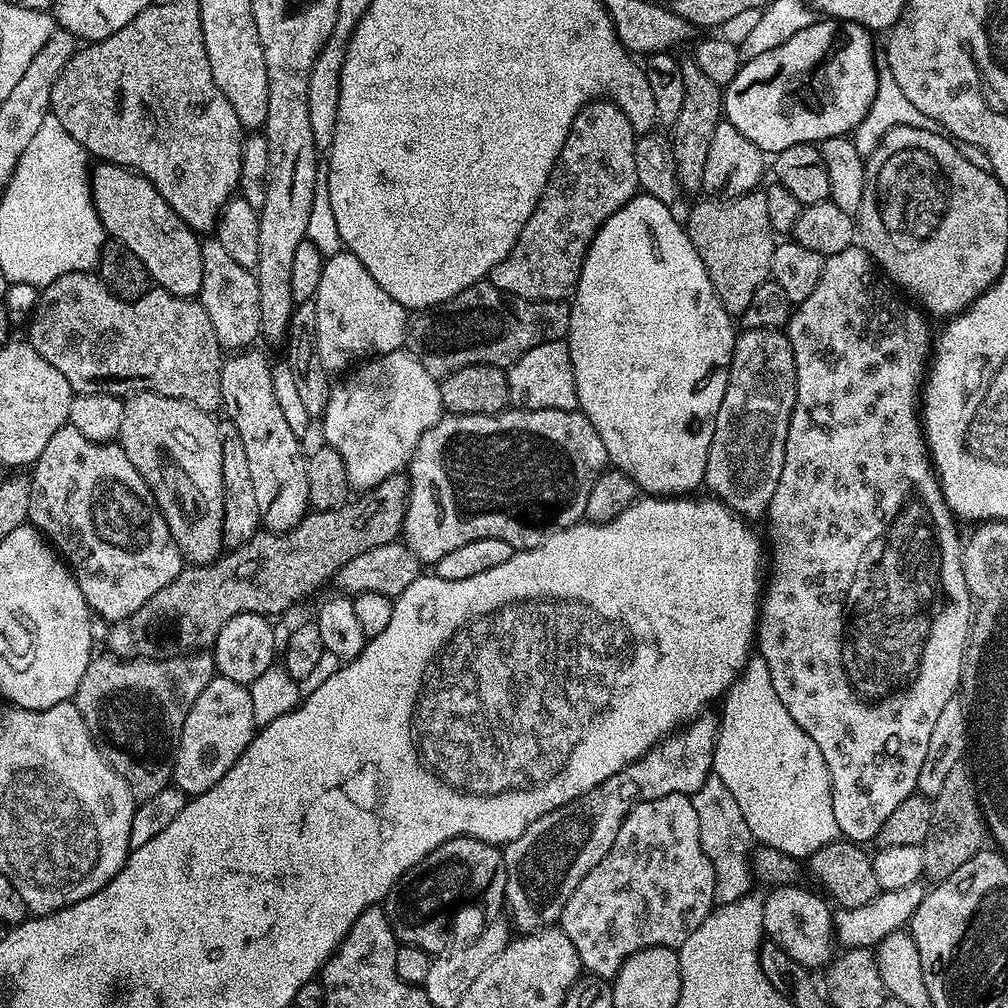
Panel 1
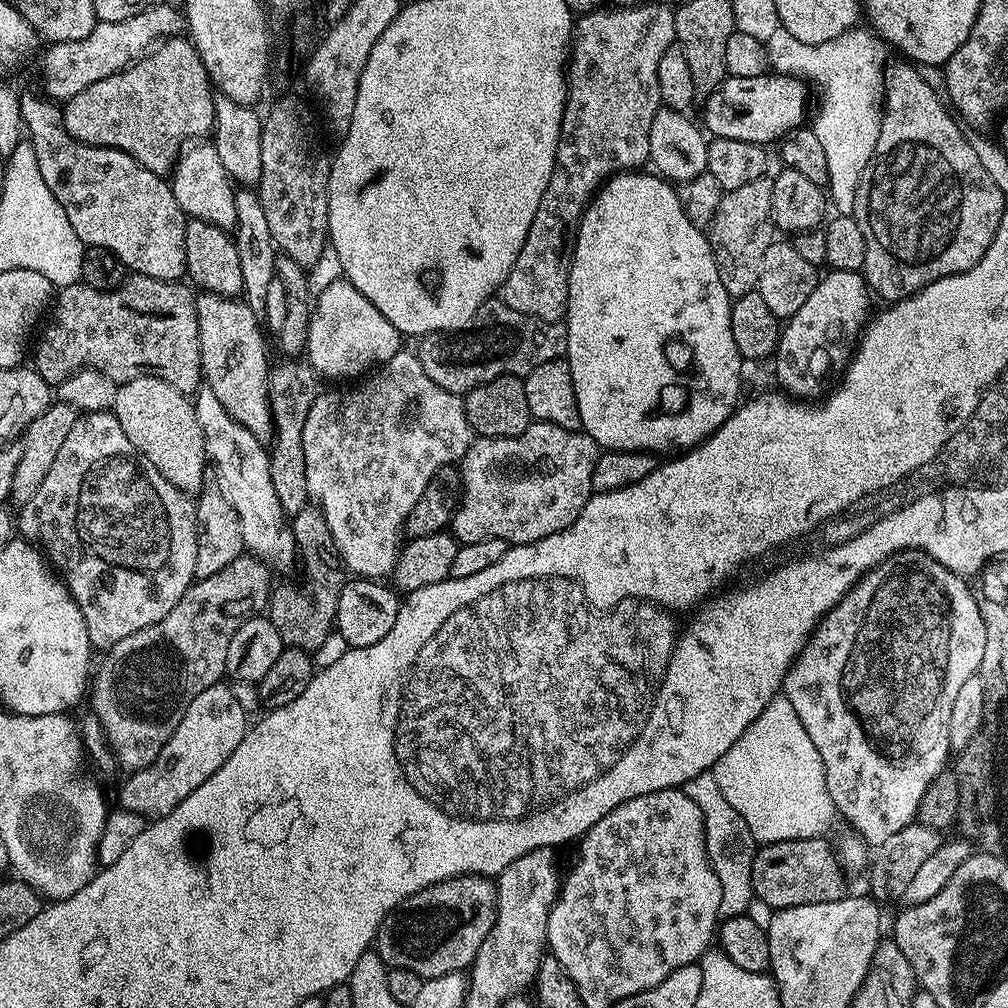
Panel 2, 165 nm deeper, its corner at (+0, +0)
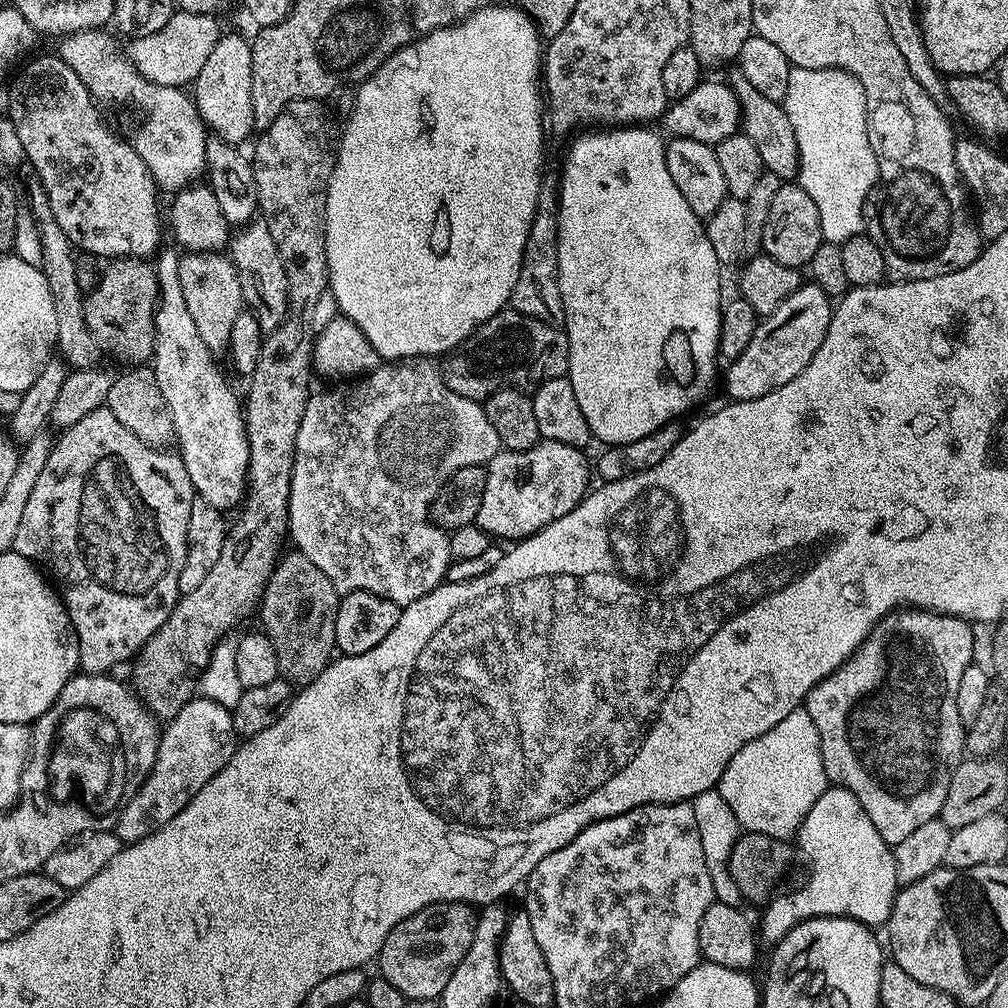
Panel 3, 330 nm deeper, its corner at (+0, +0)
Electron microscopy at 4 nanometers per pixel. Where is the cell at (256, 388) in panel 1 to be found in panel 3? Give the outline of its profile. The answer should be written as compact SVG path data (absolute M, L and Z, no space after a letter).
M189 252L180 256L178 282L182 282L186 310L190 310L190 318L194 318L194 326L198 329L202 342L206 342L214 354L223 353L230 342L234 322L245 307L246 289L238 269L227 255L218 252Z

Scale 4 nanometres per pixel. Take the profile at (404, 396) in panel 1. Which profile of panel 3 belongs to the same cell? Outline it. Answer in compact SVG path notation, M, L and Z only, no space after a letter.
M413 358L403 362L384 362L373 369L363 379L356 382L348 382L343 386L332 386L329 392L320 392L317 394L309 395L308 405L302 414L302 426L298 426L298 442L296 443L296 453L294 454L294 474L290 482L290 498L288 499L288 530L287 535L294 543L295 551L302 553L306 558L310 558L310 562L314 562L314 566L318 566L318 570L322 570L326 574L326 578L330 578L330 582L334 582L336 591L345 594L356 591L368 591L370 594L380 595L382 598L389 599L390 602L396 603L399 606L409 604L410 602L418 602L418 598L422 598L426 594L430 594L430 590L434 590L440 584L445 583L448 566L452 563L452 555L450 554L450 536L445 529L440 528L437 524L433 524L430 519L432 511L432 503L437 494L440 493L441 488L453 479L462 469L466 466L478 466L479 464L487 465L489 460L502 451L501 442L498 438L494 426L490 426L490 418L486 418L484 413L483 403L471 400L470 398L462 398L462 394L454 394L454 390L450 390L446 386L443 376L440 375L440 369L431 359L428 358Z

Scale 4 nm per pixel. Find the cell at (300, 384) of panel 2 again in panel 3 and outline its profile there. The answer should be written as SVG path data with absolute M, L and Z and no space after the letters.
M295 100L290 102L282 110L282 114L278 114L278 118L274 118L274 122L270 122L268 128L263 129L259 133L260 141L256 144L256 153L251 153L250 159L252 162L252 169L254 170L254 178L256 179L256 185L258 186L258 202L260 203L258 212L259 215L266 222L266 226L270 226L270 235L274 238L274 242L278 246L278 254L282 258L282 266L286 270L286 286L288 287L288 309L286 310L286 318L280 324L278 330L267 333L263 337L260 345L260 357L258 358L258 366L252 371L248 384L248 401L245 399L242 404L242 411L244 413L244 426L248 429L248 482L246 499L243 501L242 509L244 510L240 514L240 521L237 524L233 523L228 530L228 537L226 542L222 546L222 554L218 557L218 562L211 568L210 574L206 574L206 579L197 587L197 589L190 592L185 592L181 595L180 599L176 601L176 608L170 614L170 618L166 618L166 622L160 627L159 630L144 643L144 647L140 649L138 655L135 657L134 665L136 664L136 685L134 684L134 691L139 696L144 707L152 713L153 716L159 718L161 721L167 722L172 717L178 714L178 710L182 710L182 706L187 704L189 700L193 699L194 693L198 688L197 677L204 671L204 667L210 662L212 657L212 651L216 649L217 644L221 643L225 639L224 636L232 627L235 626L239 620L244 620L248 615L257 611L260 596L264 593L264 586L267 584L268 579L272 571L276 569L277 563L282 555L282 549L284 540L286 544L286 533L288 530L288 499L290 498L290 482L292 481L292 475L294 474L294 454L296 453L296 443L298 442L298 426L302 426L302 414L306 410L308 405L308 398L310 395L310 389L308 387L312 384L312 378L314 379L313 369L313 341L314 341L314 329L312 326L312 319L314 318L314 310L318 306L318 298L322 298L322 294L328 291L328 263L326 262L326 194L328 193L328 187L330 186L330 178L332 177L332 171L336 165L336 153L338 151L338 128L332 125L332 116L328 113L327 103L318 100Z

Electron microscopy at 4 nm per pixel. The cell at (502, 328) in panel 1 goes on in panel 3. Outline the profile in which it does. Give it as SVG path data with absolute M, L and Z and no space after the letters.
M505 310L494 314L494 318L490 318L482 326L478 326L459 346L447 353L443 357L439 369L446 386L450 390L454 390L454 394L462 394L462 398L483 402L487 400L490 394L494 394L503 388L524 390L529 386L541 384L541 382L550 378L567 376L569 358L568 336L564 333L563 327L543 324L534 318L524 316L521 312Z

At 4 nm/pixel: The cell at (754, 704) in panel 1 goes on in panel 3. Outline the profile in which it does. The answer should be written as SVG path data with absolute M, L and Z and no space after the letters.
M807 707L795 708L774 730L766 730L754 742L746 742L734 758L726 766L722 774L718 791L730 810L734 810L734 818L738 818L741 829L744 832L761 832L767 836L773 836L779 840L788 840L795 837L800 830L800 823L810 814L810 806L822 798L822 794L830 787L830 781L826 770L822 766L822 750L818 738L818 726L814 726L814 718L810 718Z

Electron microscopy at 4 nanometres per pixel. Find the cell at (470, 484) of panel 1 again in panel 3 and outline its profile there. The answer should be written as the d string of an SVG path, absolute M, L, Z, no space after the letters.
M541 439L538 444L521 452L500 451L486 465L486 494L482 494L482 506L478 506L475 524L490 538L496 539L497 536L507 542L519 542L541 532L550 522L570 514L570 510L581 504L590 491L590 460L584 455L581 449L574 446L546 439Z

